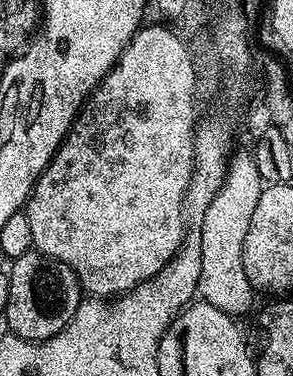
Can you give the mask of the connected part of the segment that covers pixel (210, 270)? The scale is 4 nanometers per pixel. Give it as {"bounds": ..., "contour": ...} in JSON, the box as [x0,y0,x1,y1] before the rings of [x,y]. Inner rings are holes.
{"bounds":[198,150,263,317],"contour":[[[249,150],[238,151],[229,156],[226,168],[226,179],[222,188],[212,197],[208,209],[200,216],[200,281],[198,295],[201,302],[216,305],[224,313],[235,317],[242,314],[254,303],[256,292],[248,281],[248,273],[244,273],[244,236],[248,233],[248,224],[252,221],[252,213],[260,202],[263,189],[260,169],[256,169],[256,161]]]}

